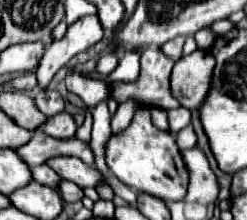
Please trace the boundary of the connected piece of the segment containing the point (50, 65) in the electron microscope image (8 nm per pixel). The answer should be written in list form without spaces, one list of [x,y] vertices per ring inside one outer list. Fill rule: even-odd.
[[[83,16],[71,24],[67,34],[61,40],[51,42],[47,48],[35,76],[37,76],[37,88],[45,90],[51,82],[53,74],[73,56],[85,52],[89,46],[97,44],[103,38],[103,28],[97,16]]]

